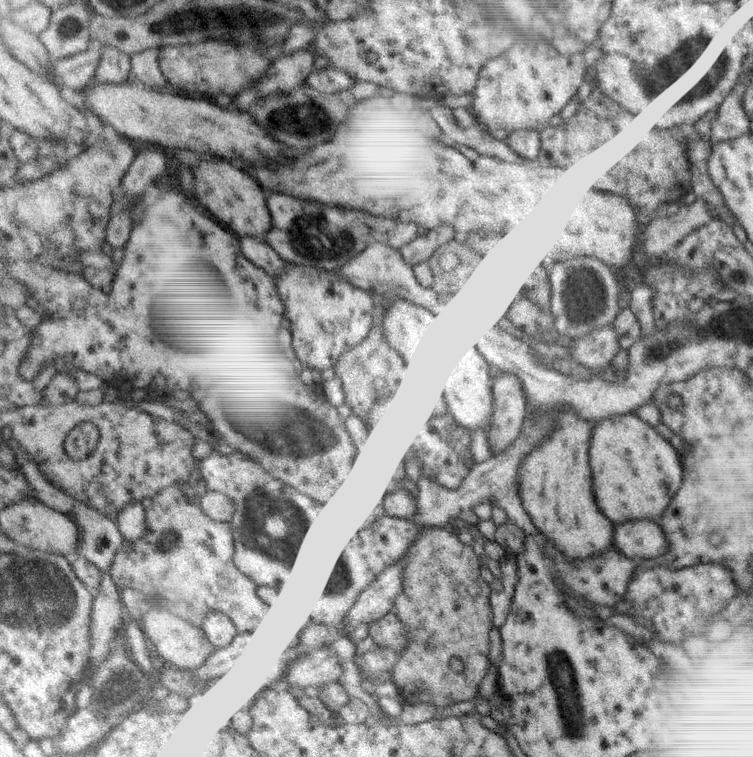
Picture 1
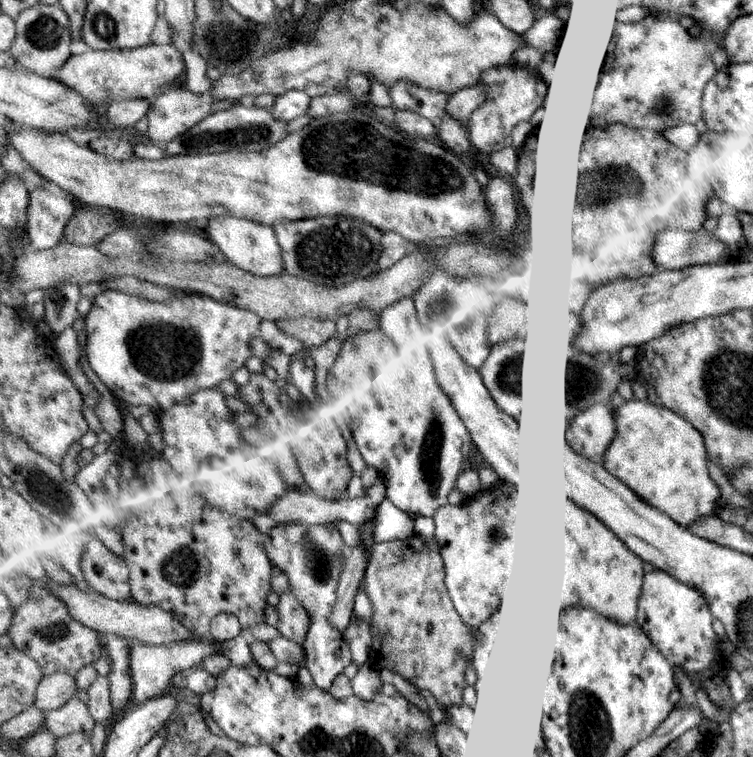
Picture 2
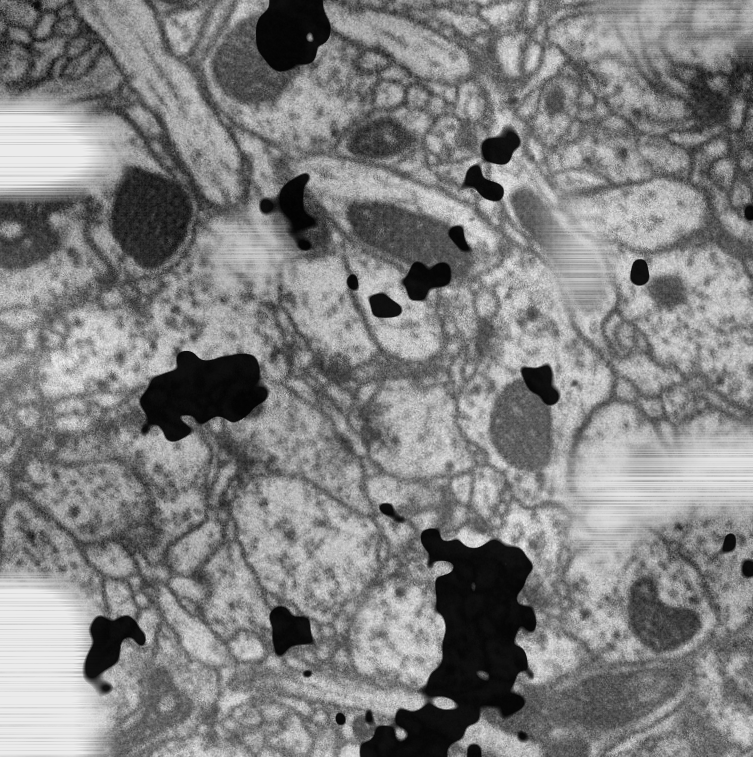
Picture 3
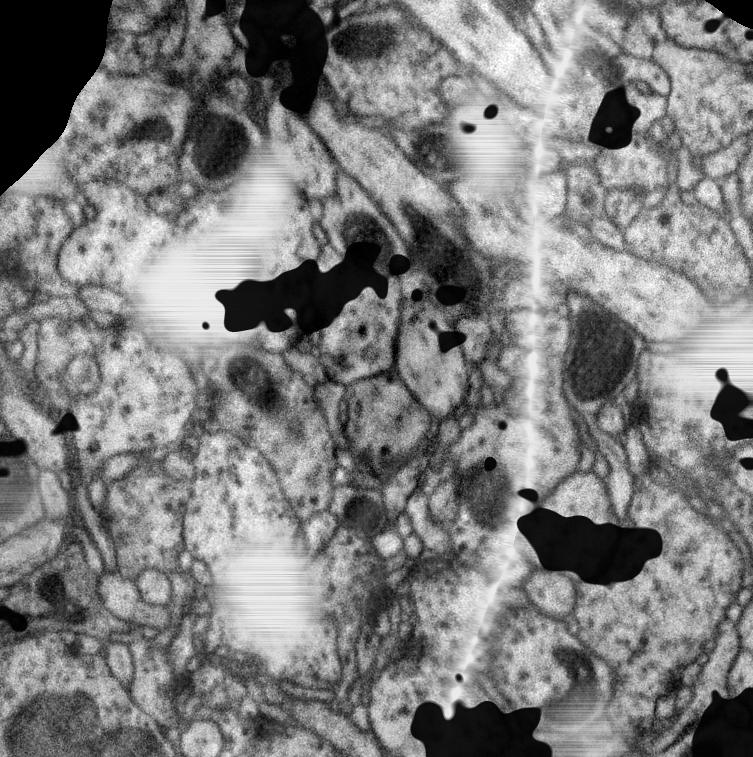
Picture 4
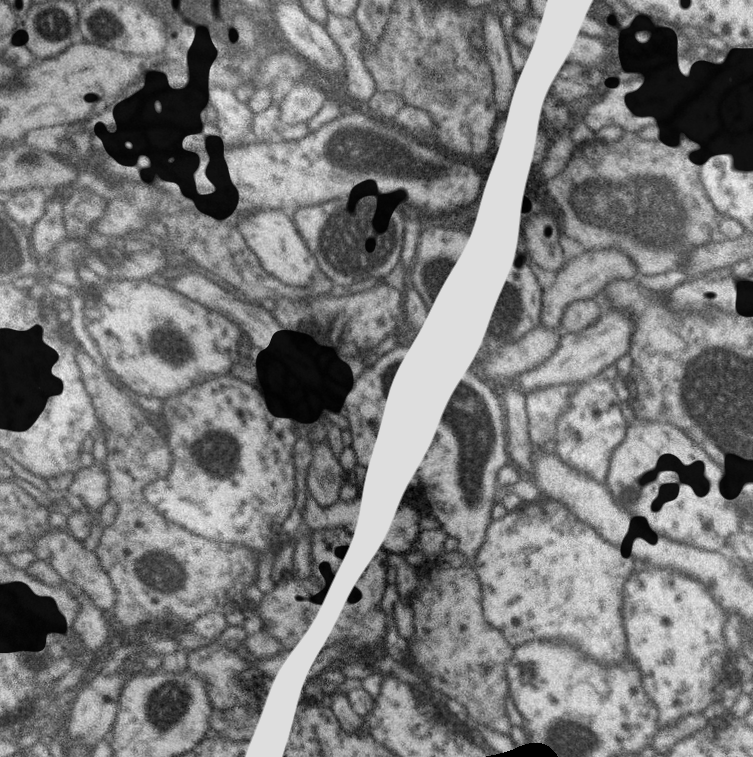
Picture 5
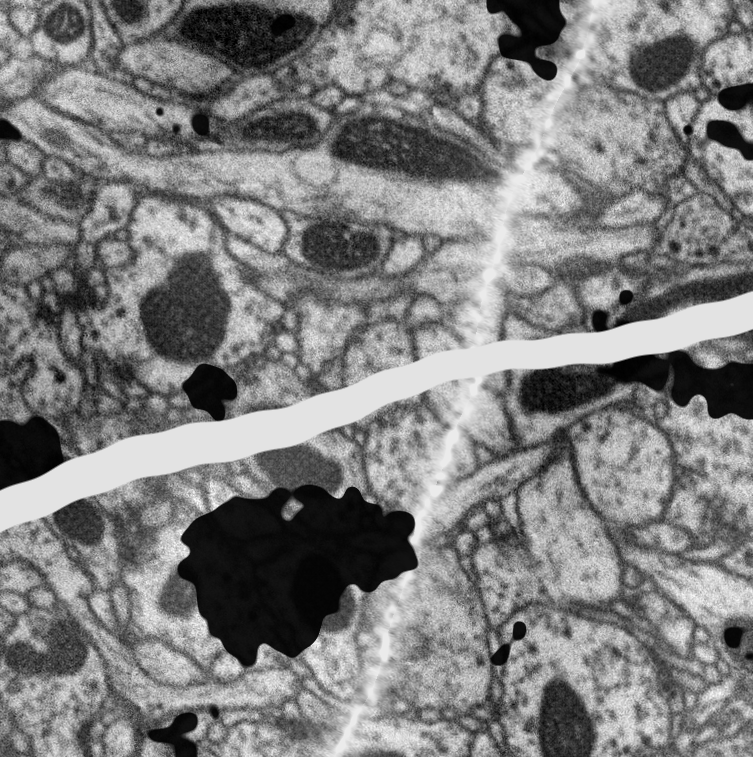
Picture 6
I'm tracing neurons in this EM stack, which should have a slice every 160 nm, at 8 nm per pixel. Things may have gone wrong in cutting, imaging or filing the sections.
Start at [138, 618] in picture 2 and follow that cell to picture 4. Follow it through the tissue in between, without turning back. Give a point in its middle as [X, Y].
[119, 595]

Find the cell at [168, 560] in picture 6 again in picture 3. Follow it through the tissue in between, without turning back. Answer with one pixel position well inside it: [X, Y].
[237, 602]

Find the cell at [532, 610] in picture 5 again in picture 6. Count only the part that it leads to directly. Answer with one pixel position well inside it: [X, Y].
[567, 559]

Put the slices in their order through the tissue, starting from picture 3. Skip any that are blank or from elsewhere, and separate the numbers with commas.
3, 4, 1, 6, 2, 5

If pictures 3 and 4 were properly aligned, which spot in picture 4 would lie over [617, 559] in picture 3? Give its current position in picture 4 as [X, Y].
[534, 625]

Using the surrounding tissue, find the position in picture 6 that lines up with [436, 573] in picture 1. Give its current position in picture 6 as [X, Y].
[428, 574]

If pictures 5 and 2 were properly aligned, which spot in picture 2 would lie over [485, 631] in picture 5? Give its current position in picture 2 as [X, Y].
[455, 618]

